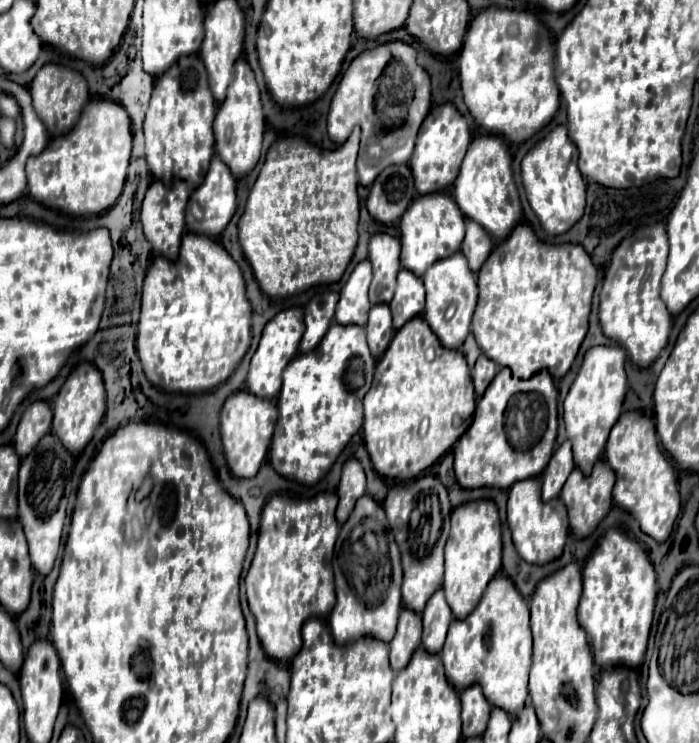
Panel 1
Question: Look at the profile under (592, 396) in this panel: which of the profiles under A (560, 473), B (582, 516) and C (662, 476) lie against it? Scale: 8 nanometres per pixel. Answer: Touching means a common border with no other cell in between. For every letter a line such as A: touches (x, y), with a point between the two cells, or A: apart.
A: touches (572, 451)
B: touches (591, 470)
C: touches (609, 434)

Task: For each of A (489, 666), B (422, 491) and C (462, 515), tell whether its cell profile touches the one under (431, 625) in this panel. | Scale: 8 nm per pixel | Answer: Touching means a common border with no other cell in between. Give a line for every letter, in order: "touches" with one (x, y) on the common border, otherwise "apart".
A: touches (446, 636)
B: touches (429, 599)
C: touches (447, 602)

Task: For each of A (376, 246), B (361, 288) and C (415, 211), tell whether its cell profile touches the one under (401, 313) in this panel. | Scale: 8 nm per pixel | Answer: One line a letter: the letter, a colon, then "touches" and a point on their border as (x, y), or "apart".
A: touches (395, 286)
B: apart
C: touches (412, 272)

